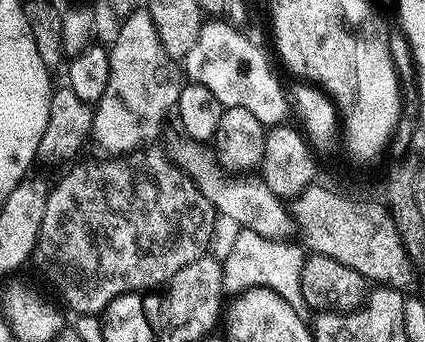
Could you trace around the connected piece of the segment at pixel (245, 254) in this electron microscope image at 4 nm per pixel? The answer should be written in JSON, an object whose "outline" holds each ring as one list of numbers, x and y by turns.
{"outline":[[241,227,226,256,223,259,223,284,225,293,235,296,242,291,252,290,254,287,266,287,275,294,282,296,289,306,299,309,304,306,302,296,301,274,304,267,305,251,297,244,290,244,284,240,270,243,260,238,256,232]]}

